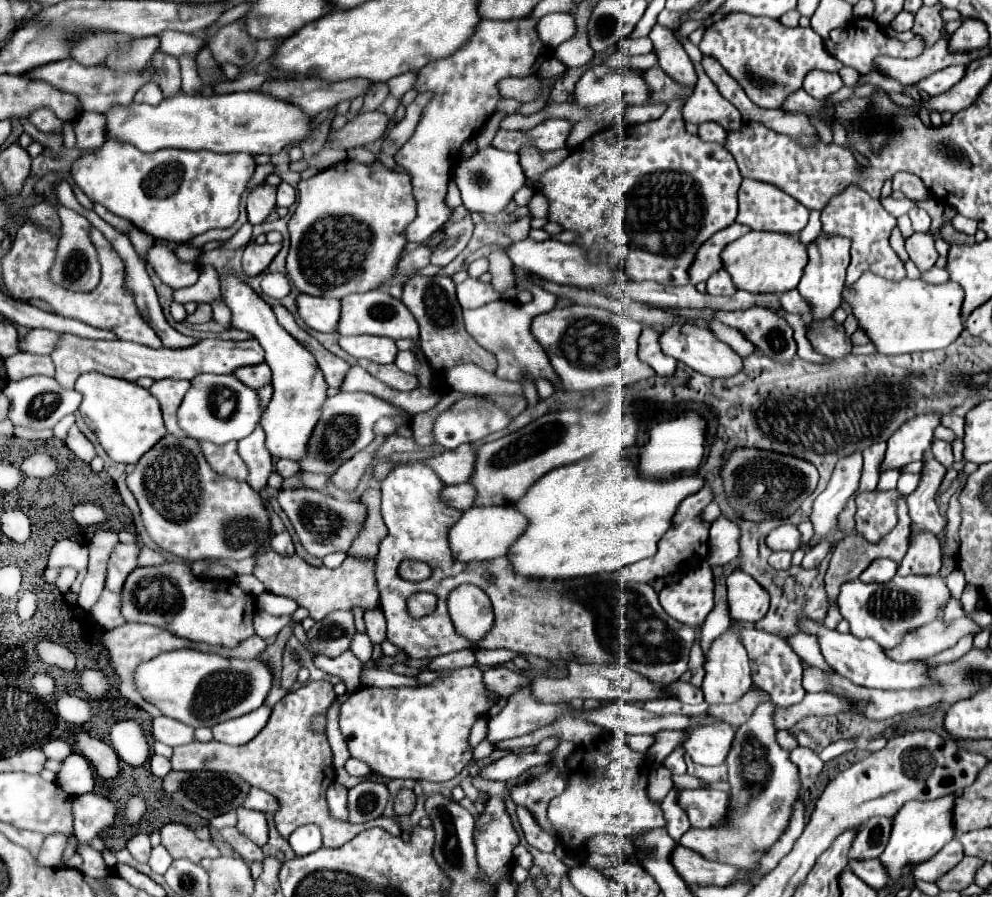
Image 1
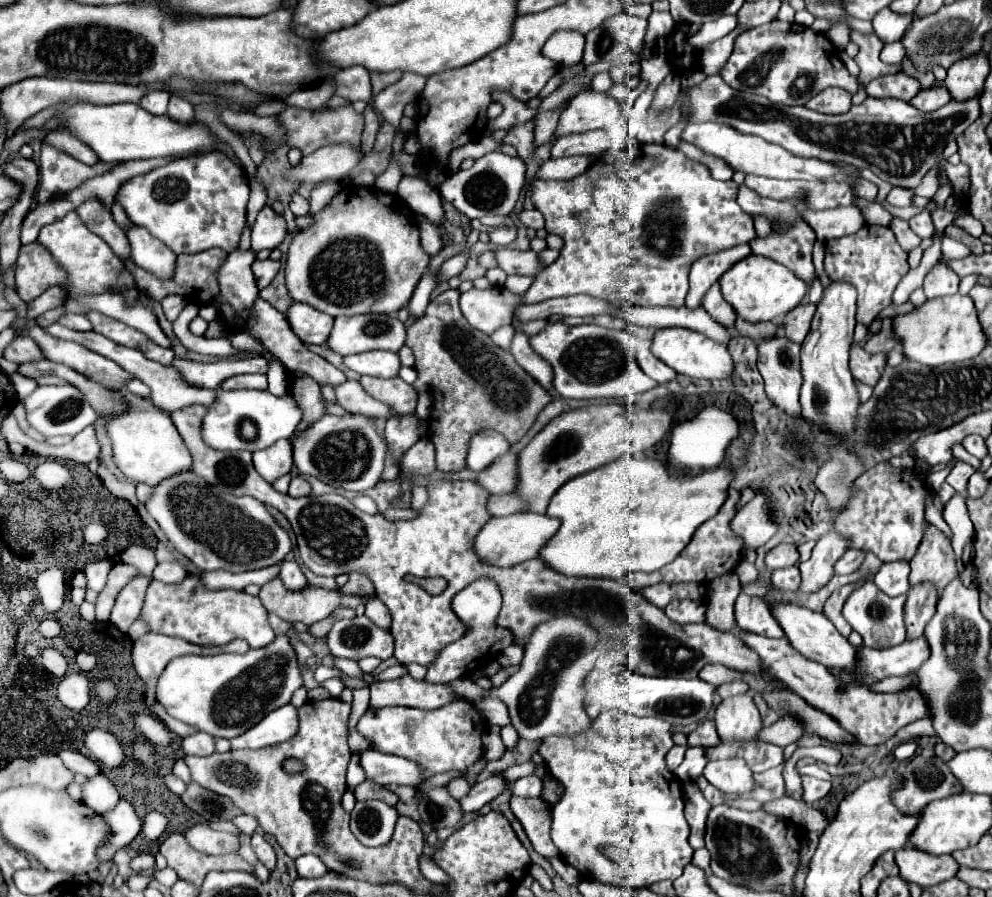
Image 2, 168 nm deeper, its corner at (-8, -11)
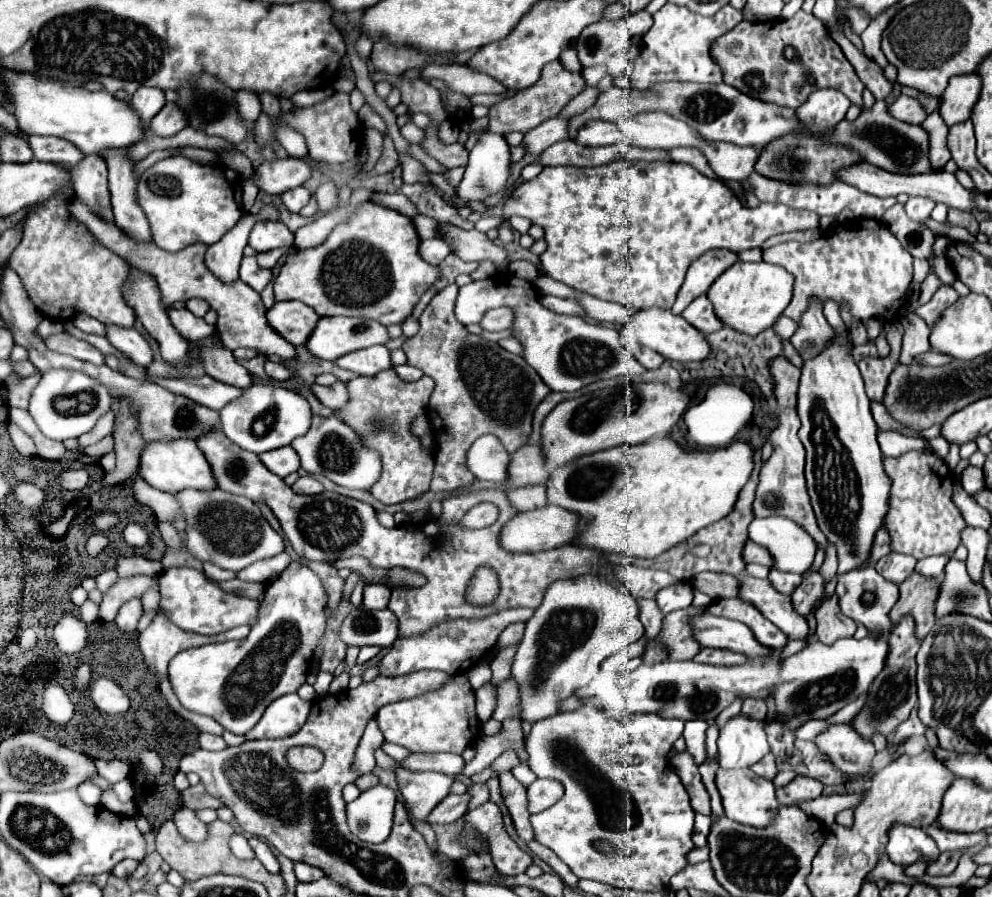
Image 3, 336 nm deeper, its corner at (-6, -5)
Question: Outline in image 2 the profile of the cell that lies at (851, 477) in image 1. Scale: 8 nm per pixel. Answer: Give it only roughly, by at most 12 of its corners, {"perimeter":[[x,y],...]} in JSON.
{"perimeter":[[831,530],[807,562],[799,564],[805,594],[817,592],[833,576],[845,546]]}

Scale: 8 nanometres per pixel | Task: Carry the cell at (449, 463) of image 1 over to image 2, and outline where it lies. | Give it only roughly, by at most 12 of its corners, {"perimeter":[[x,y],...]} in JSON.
{"perimeter":[[517,452],[501,456],[479,484],[491,494],[509,494],[517,486]]}

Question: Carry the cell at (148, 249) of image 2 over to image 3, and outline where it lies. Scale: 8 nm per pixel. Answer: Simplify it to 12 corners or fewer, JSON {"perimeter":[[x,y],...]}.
{"perimeter":[[107,150],[115,224],[135,242],[153,242],[137,206],[127,150]]}

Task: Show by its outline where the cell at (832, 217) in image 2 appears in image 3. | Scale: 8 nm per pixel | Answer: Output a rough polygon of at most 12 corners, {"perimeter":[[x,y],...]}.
{"perimeter":[[687,162],[547,166],[543,274],[671,308],[689,264],[819,226]]}

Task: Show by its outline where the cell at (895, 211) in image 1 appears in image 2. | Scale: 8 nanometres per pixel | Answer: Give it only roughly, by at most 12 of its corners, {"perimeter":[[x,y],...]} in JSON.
{"perimeter":[[855,196],[855,208],[867,224],[889,226],[891,216],[883,206]]}

